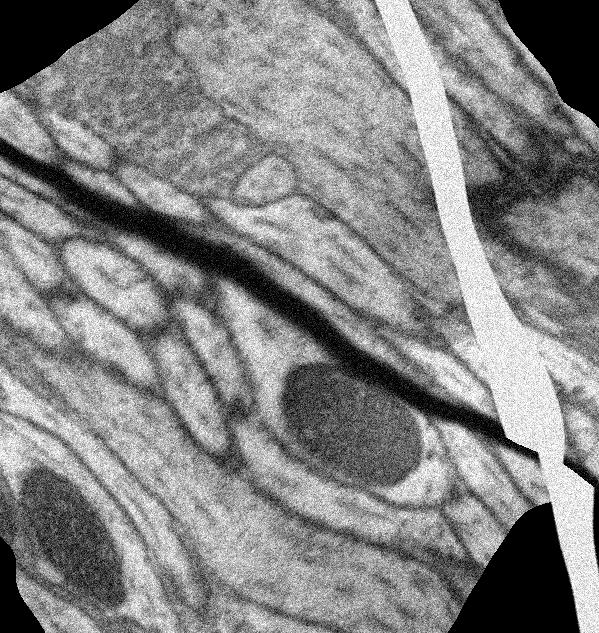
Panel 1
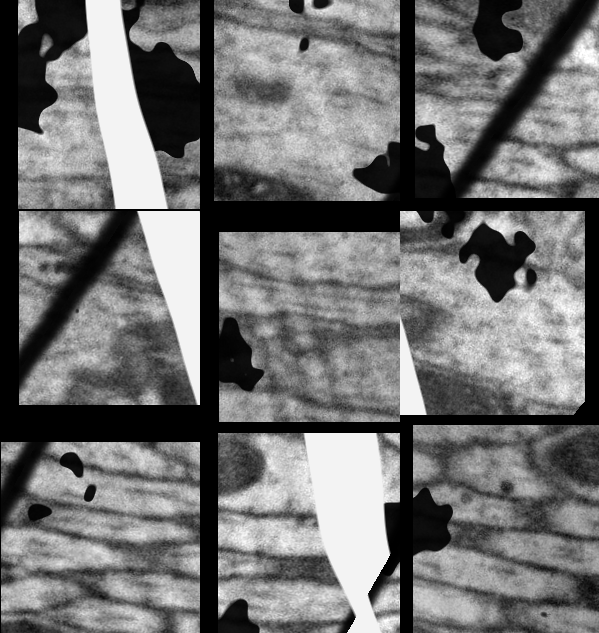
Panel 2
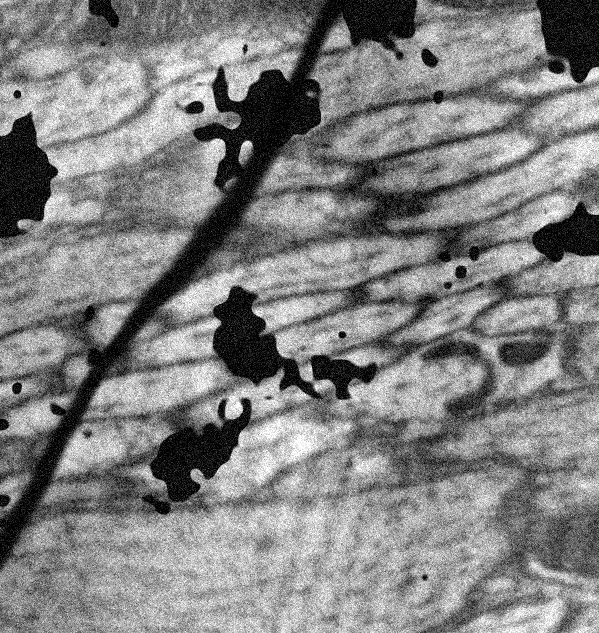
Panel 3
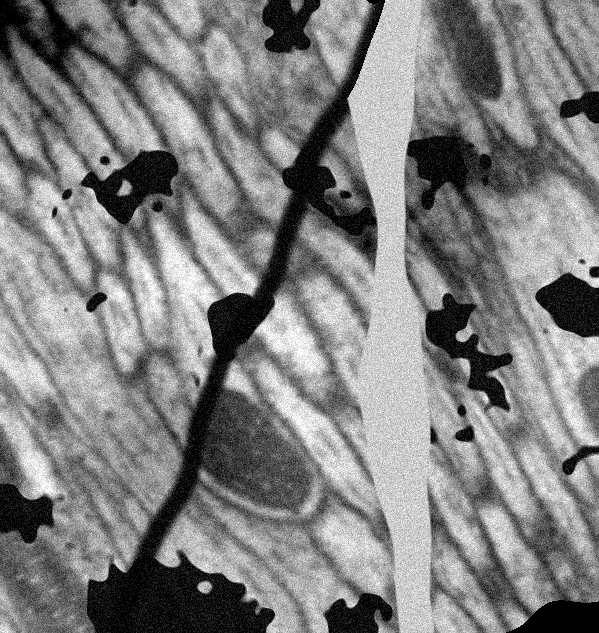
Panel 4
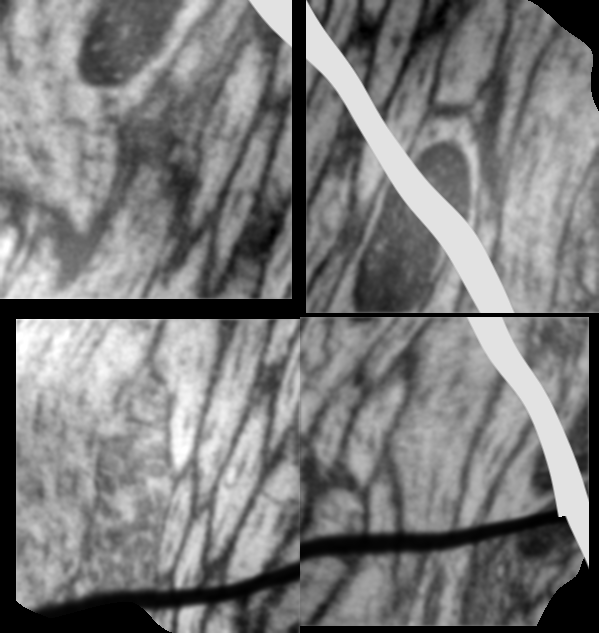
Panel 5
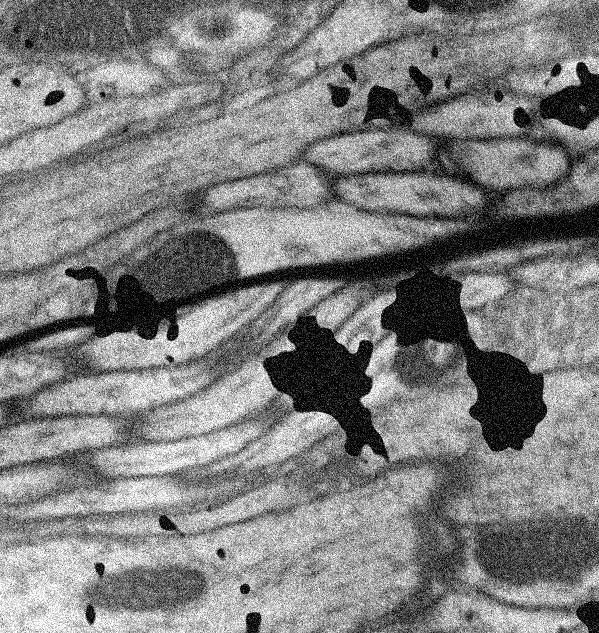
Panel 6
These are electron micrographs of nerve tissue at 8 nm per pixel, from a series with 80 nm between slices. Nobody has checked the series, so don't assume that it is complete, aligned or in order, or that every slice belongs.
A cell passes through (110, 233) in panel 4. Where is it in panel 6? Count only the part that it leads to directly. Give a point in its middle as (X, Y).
(521, 163)

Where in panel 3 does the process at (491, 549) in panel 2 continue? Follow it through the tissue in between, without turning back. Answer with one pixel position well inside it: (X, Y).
(206, 339)

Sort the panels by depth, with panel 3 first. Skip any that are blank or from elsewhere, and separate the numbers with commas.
3, 2, 6, 4, 5, 1

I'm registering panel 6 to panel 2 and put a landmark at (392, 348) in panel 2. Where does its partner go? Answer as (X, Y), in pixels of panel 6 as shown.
(113, 165)

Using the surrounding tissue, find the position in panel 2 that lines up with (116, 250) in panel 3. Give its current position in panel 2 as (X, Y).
(345, 415)

